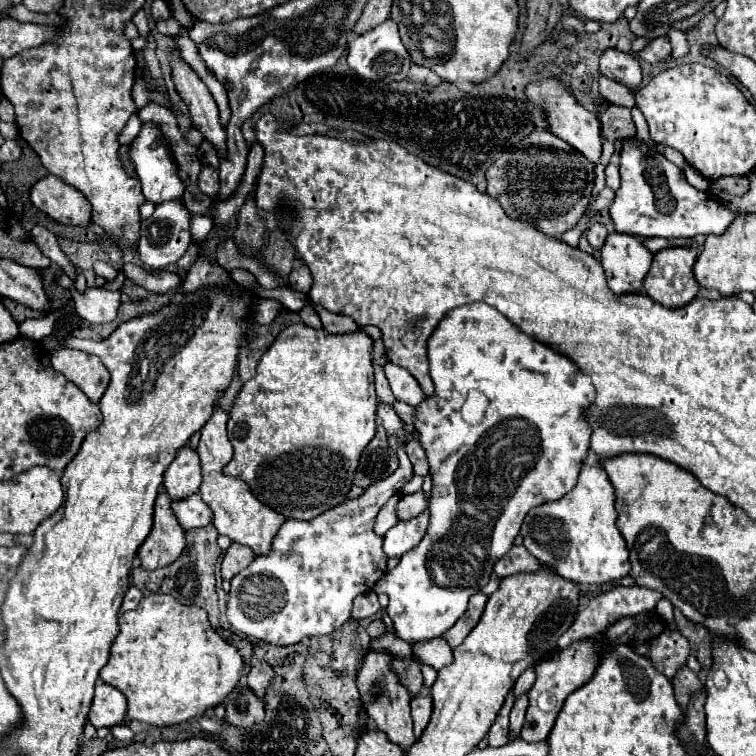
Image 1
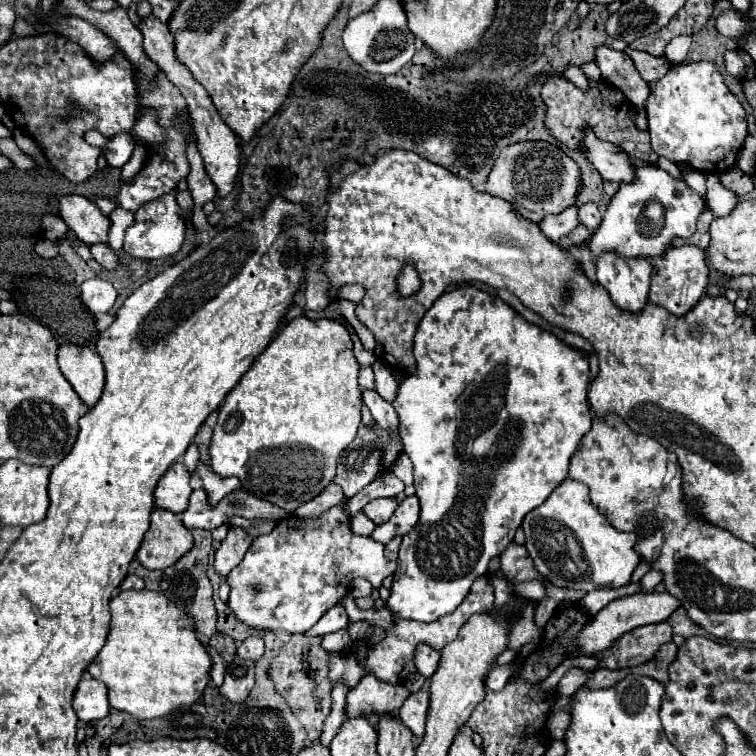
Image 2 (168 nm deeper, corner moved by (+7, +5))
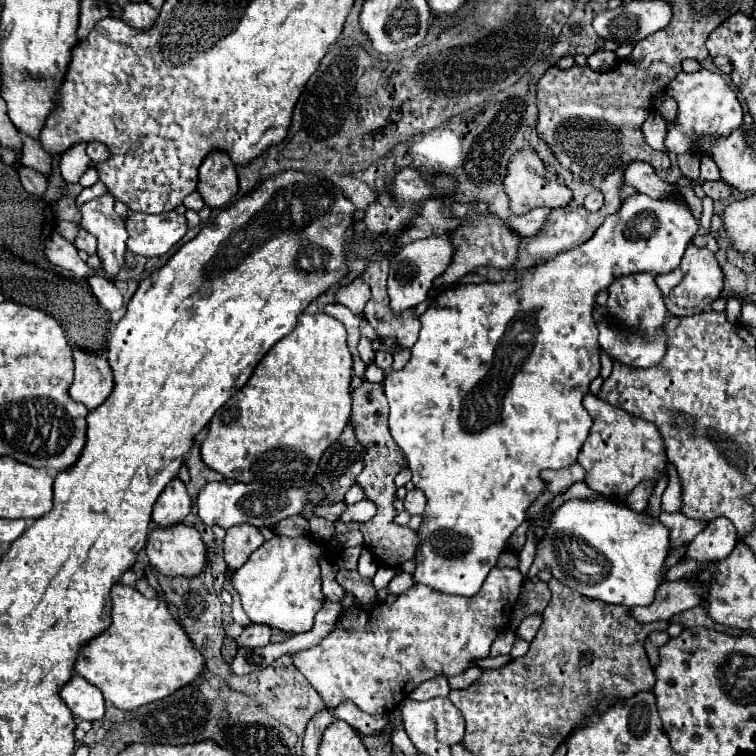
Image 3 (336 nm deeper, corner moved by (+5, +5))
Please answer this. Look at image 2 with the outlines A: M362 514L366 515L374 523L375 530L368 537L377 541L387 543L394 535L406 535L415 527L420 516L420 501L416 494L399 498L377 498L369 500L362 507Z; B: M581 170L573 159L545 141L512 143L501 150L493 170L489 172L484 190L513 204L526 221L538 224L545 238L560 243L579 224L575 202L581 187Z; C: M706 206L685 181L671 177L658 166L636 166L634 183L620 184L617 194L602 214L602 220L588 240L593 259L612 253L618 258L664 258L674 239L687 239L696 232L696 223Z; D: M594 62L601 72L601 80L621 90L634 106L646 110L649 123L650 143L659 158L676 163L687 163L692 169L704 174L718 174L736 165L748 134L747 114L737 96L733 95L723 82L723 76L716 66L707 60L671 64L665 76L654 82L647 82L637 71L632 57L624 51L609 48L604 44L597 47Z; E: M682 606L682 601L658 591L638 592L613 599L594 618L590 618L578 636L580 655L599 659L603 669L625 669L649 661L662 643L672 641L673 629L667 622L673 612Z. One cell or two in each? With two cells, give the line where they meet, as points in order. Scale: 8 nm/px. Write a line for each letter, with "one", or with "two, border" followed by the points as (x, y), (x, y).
A: two, border (399, 498), (389, 518), (376, 526)
B: two, border (574, 206), (568, 206), (558, 213), (548, 213), (538, 224)
C: one
D: two, border (650, 82), (651, 93), (645, 103), (646, 109)
E: two, border (665, 622), (663, 620), (632, 628), (624, 632), (602, 650), (591, 655)

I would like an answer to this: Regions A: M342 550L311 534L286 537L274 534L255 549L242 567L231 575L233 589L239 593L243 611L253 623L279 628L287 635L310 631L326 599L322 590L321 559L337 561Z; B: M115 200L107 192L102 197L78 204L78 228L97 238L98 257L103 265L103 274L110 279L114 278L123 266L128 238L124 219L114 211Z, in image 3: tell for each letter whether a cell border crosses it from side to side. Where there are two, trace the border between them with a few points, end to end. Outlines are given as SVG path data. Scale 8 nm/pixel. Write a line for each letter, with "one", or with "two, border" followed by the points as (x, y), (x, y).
A: one
B: one

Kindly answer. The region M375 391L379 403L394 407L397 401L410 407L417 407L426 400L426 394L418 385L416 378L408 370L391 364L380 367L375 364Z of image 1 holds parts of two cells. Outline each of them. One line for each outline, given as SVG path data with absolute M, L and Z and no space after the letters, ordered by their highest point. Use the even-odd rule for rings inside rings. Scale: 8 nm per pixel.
M389 361L386 366L383 366L383 370L397 401L405 402L410 407L417 407L426 400L426 394L408 370L391 364Z
M375 364L374 374L375 391L379 403L394 407L394 403L397 402L397 400L394 393L392 393L388 380L386 379L385 370L383 370L383 367Z

